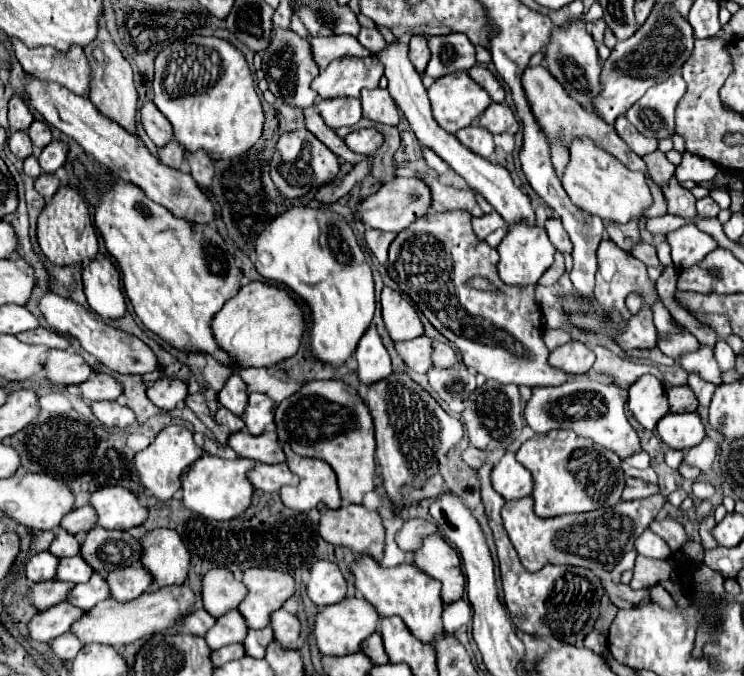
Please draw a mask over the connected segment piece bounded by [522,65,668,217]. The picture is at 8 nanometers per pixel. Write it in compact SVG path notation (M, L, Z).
M528 65L526 71L522 73L522 85L524 85L526 97L528 97L530 105L532 105L532 111L534 111L534 115L536 115L542 131L548 135L550 141L554 141L558 135L562 135L564 143L570 145L570 139L572 139L572 137L580 137L580 135L590 137L598 147L604 147L608 153L618 155L618 159L620 159L628 169L638 169L638 171L642 171L642 173L646 175L646 181L648 181L648 185L650 185L654 203L644 211L644 217L660 217L660 215L668 213L668 211L666 211L666 199L664 199L660 187L650 179L648 169L646 169L646 163L642 161L642 157L638 157L638 155L620 139L620 135L616 133L614 125L604 123L604 121L602 121L600 117L596 117L592 111L580 107L580 105L564 91L564 87L552 77L552 73L550 73L544 65L538 65L538 67L530 67L530 65Z

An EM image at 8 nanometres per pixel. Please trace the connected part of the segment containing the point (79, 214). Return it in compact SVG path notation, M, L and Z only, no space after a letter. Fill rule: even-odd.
M42 173L36 179L36 189L48 201L38 217L36 237L38 237L40 249L54 265L72 265L72 263L86 265L98 253L98 235L96 235L96 227L94 227L92 217L90 217L88 203L76 187L68 187L68 185L62 185L60 189L58 187L60 187L60 181L54 173Z

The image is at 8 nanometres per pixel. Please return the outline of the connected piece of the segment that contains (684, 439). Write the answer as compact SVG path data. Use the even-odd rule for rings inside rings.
M668 413L658 425L656 433L660 441L670 449L692 449L704 439L704 425L696 413Z

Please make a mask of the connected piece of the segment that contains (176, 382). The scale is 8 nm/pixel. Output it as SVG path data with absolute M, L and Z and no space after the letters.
M162 377L158 381L154 381L150 387L148 387L148 399L162 407L164 411L170 411L174 409L180 401L186 399L188 395L188 385L180 379L170 379L170 377Z

